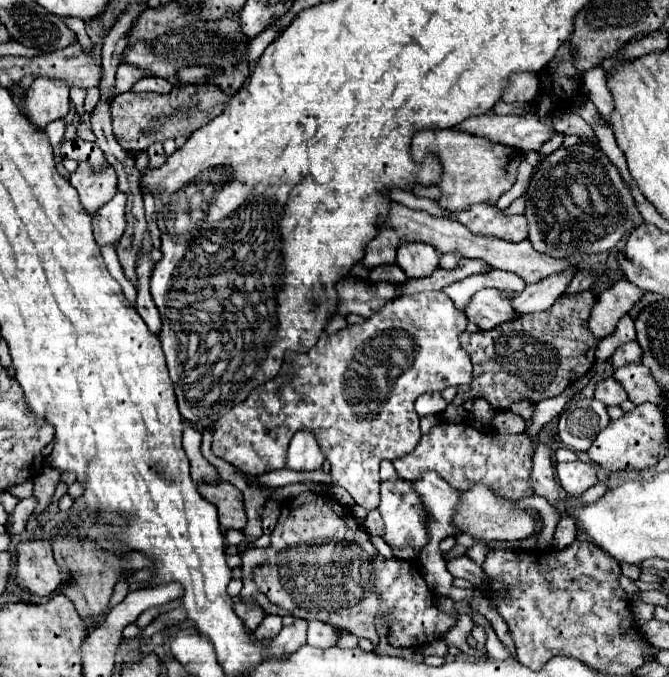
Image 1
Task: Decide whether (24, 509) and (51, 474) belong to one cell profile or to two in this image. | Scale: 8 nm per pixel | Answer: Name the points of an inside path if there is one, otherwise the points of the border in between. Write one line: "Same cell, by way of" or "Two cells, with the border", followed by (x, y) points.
Two cells, with the border (33, 496), (36, 497), (36, 499), (38, 500), (38, 506), (36, 507), (36, 509), (34, 509), (33, 512), (34, 515)

